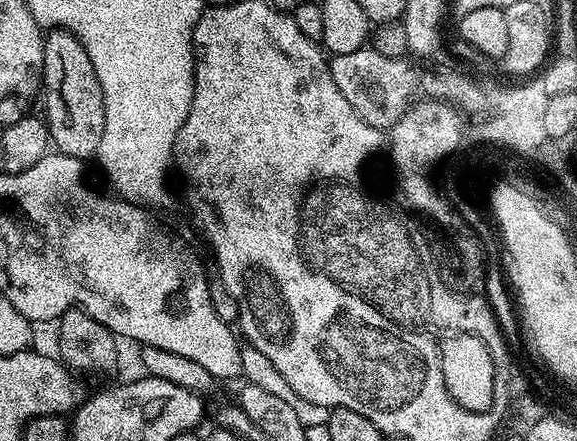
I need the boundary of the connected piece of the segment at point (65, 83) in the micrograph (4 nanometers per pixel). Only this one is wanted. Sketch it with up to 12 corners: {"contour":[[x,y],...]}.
{"contour":[[50,29],[39,78],[56,153],[96,159],[105,105],[95,64]]}

